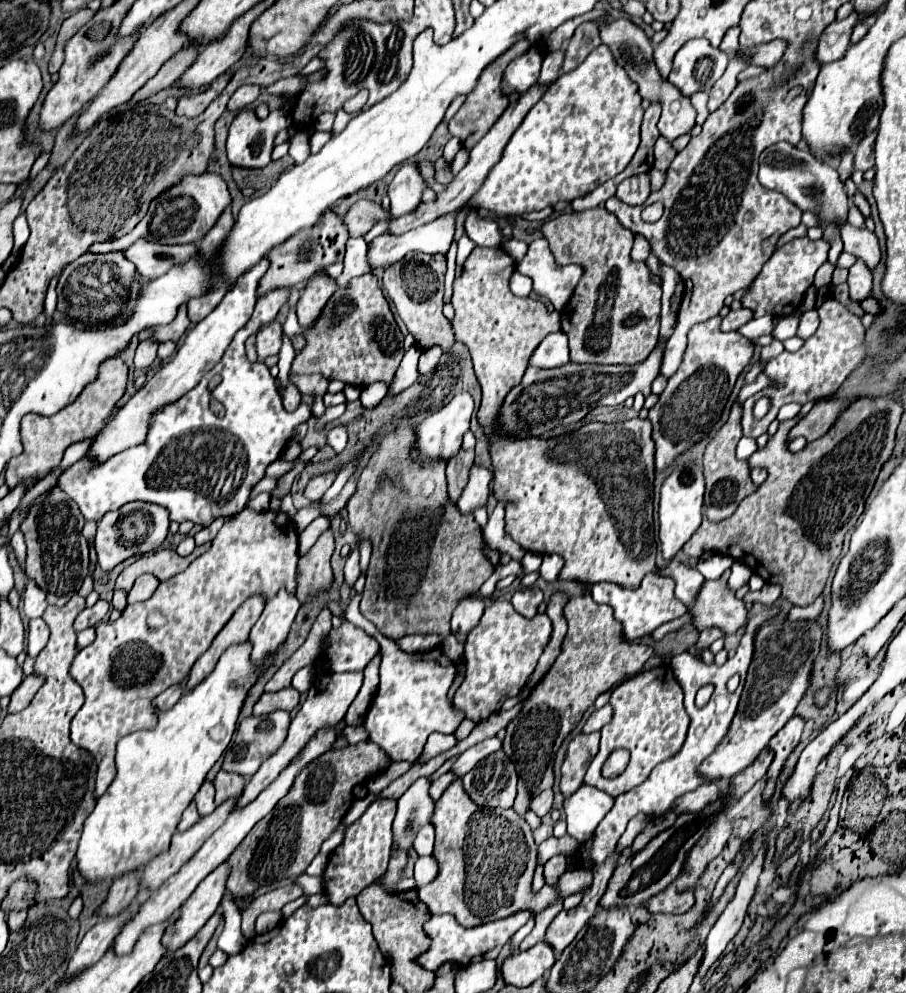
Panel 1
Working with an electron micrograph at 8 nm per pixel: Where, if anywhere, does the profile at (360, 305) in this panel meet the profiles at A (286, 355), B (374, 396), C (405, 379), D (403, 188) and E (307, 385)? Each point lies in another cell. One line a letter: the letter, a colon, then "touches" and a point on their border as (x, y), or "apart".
A: touches (291, 362)
B: touches (375, 382)
C: touches (397, 368)
D: apart
E: touches (310, 374)

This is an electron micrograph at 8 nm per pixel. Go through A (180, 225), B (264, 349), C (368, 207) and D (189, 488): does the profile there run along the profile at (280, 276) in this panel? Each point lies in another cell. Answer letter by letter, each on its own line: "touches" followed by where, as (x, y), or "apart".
A: apart
B: apart
C: touches (345, 227)
D: touches (274, 287)

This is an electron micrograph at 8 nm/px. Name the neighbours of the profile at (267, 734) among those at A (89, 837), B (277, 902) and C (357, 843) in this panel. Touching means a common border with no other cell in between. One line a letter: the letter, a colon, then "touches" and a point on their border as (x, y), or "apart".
A: touches (230, 741)
B: apart
C: apart

